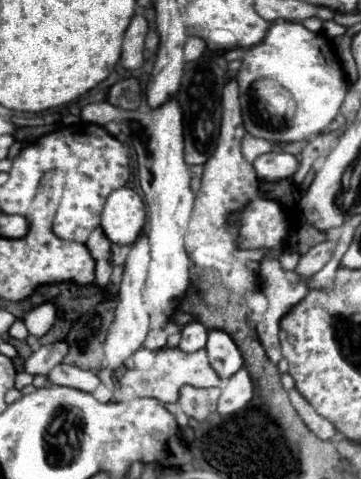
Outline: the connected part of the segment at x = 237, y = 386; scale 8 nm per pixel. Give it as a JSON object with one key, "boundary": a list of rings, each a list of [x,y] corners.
{"boundary":[[[242,367],[226,381],[222,395],[220,395],[220,401],[218,401],[218,413],[220,415],[232,415],[232,413],[240,411],[242,407],[248,405],[252,395],[254,395],[252,379],[250,379],[246,367]]]}

